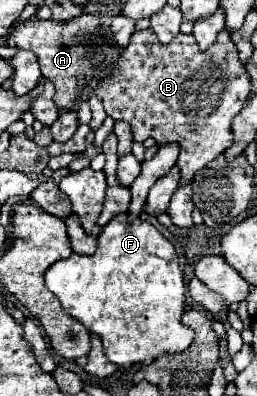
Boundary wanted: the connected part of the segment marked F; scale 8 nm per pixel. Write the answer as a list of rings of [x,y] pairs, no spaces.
[[[128,214],[114,216],[102,228],[96,252],[92,256],[72,254],[70,258],[56,262],[46,270],[44,282],[46,288],[60,300],[66,314],[82,322],[88,332],[100,336],[106,358],[116,366],[130,366],[136,362],[156,360],[164,354],[178,354],[184,352],[194,340],[194,330],[180,322],[186,286],[174,246],[152,224],[140,218],[130,224]]]

